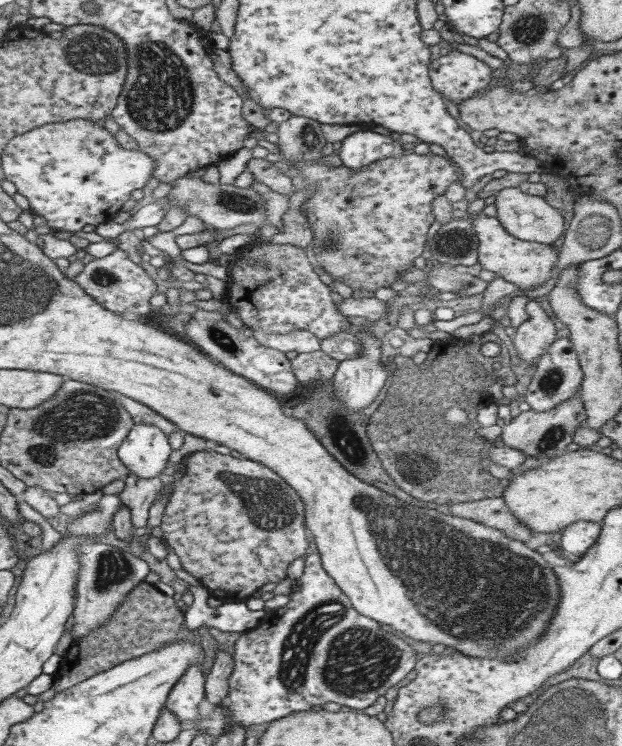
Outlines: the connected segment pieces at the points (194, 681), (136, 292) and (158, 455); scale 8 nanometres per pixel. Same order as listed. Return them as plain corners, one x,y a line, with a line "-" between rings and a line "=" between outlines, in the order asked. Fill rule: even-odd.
194,663
172,687
165,706
180,719
180,724
200,722
199,705
205,696
205,680
201,663
=
119,248
108,253
99,260
93,260
90,264
85,264
82,272
73,278
74,281
94,297
102,307
120,314
135,314
136,318
148,316
153,312
154,307
150,305
150,298
157,294
156,282
140,266
135,265
130,260
128,253
=
134,423
117,453
130,475
148,480
162,473
172,451
166,433
158,425

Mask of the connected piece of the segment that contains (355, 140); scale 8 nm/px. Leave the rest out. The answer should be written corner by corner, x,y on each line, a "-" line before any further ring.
359,131
350,134
342,141
340,160
344,166
356,169
368,166
372,162
390,157
400,157
406,152
406,145
371,131

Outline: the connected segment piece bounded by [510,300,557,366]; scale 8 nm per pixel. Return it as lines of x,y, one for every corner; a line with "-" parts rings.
530,300
525,309
528,319
519,325
510,343
514,345
524,366
536,366
540,356
557,338
557,322
550,319
536,300

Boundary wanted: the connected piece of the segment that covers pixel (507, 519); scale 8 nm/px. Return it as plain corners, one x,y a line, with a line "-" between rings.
501,497
454,503
449,506
451,515
475,520
485,526
502,530
505,536
513,540
526,542
531,535
534,535
532,530
519,524
520,522
510,513

